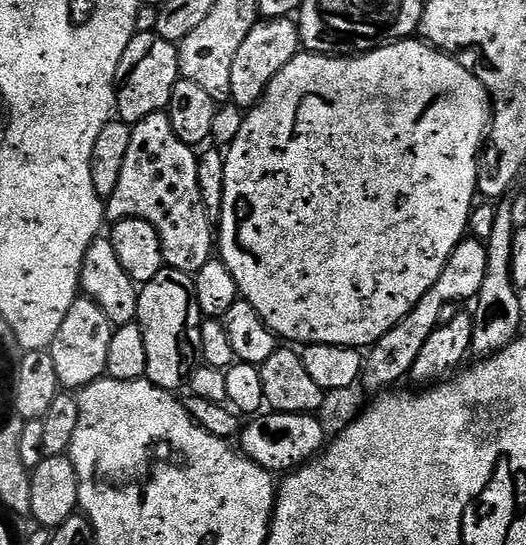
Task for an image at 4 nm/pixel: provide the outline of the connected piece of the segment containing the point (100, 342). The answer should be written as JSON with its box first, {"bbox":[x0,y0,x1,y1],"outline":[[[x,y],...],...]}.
{"bbox":[48,296,116,392],"outline":[[[80,296],[68,308],[68,316],[64,316],[64,324],[60,324],[60,332],[56,332],[48,349],[52,361],[56,364],[56,376],[59,383],[67,391],[81,392],[106,374],[108,364],[108,347],[112,344],[112,336],[116,327],[108,320],[108,316],[88,297]]]}

